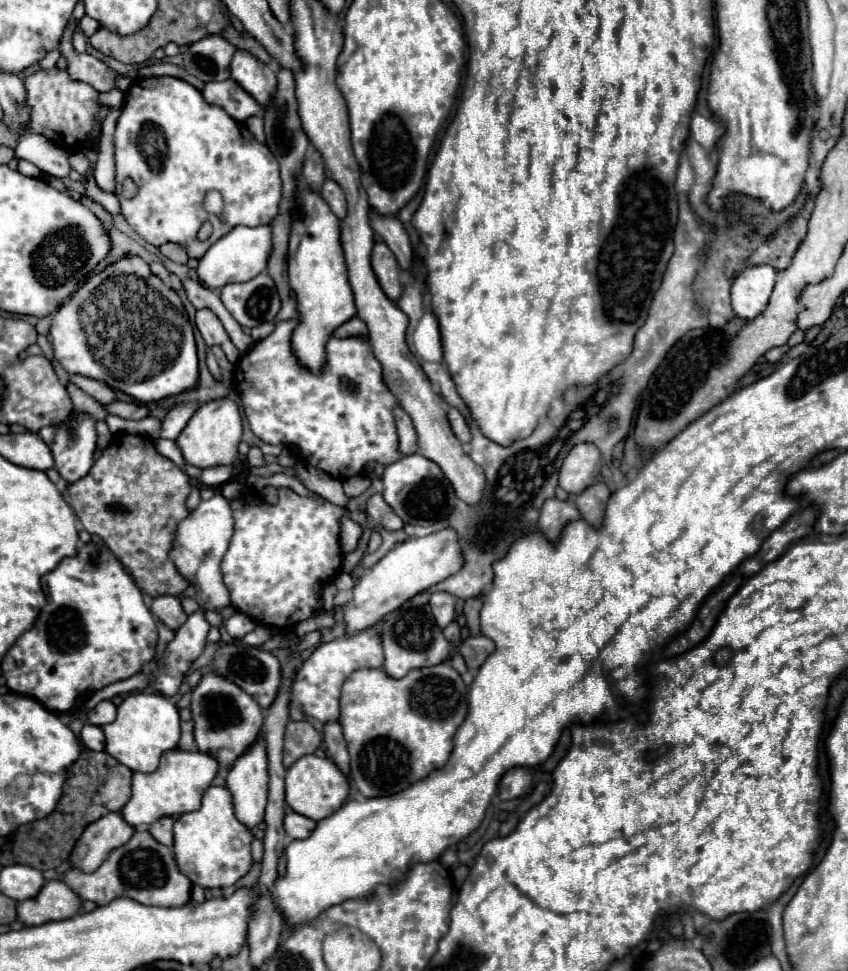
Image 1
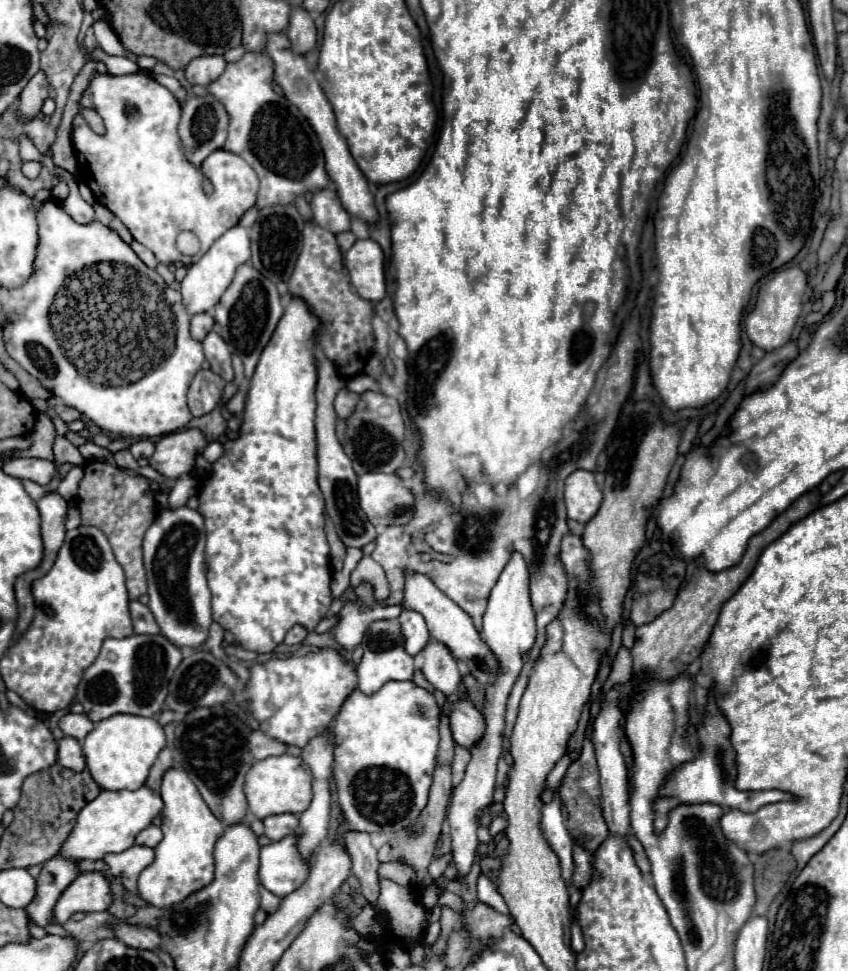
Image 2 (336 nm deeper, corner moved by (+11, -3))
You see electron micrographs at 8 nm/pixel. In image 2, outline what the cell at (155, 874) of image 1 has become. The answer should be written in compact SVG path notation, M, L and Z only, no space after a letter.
M132 845L130 849L126 849L122 853L106 855L104 859L110 865L112 875L116 875L128 891L136 893L138 875L140 875L140 871L144 871L154 861L154 849Z

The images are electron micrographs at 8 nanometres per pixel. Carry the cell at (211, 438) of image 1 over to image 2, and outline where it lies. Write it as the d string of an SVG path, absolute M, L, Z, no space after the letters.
M198 429L168 433L156 443L156 451L150 457L150 467L154 467L166 479L178 479L180 475L190 473L196 455L202 453L206 445L208 443Z

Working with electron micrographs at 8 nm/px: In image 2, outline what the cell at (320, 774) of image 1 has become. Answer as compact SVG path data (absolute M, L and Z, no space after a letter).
M278 755L270 759L256 761L254 767L246 773L244 793L250 805L250 813L258 819L278 815L278 813L302 813L310 805L312 799L312 775L306 763L300 757L292 755Z

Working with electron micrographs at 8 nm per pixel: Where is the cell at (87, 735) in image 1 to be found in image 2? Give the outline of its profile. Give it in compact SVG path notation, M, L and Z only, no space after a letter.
M64 737L58 741L58 763L66 769L72 769L72 771L82 771L86 767L82 747L76 739Z

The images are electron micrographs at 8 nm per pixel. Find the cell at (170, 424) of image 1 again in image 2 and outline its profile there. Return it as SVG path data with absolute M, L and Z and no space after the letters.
M140 439L140 441L136 441L136 443L130 447L130 453L132 453L136 459L140 459L140 457L150 459L152 453L154 453L154 443L152 443L150 439Z

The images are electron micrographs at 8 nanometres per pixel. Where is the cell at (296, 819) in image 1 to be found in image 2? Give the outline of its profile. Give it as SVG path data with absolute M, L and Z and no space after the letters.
M290 813L270 815L264 819L264 835L272 841L280 841L286 835L292 835L298 829L298 817Z

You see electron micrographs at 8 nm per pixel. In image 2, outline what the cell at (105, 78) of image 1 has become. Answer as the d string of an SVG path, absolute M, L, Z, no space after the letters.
M38 71L30 81L28 85L24 87L24 91L20 93L20 99L18 99L18 121L30 121L34 119L40 109L42 109L42 103L44 99L48 97L48 79L42 71Z

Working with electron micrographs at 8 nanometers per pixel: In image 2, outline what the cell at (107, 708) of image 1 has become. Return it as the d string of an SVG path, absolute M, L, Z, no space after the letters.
M68 713L68 715L64 715L64 717L60 719L58 727L64 731L64 735L82 741L82 739L94 729L94 723L92 723L84 713L78 713L78 715Z

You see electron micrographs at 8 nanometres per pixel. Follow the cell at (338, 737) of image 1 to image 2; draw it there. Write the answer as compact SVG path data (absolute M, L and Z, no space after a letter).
M356 831L346 833L346 847L354 861L352 873L358 877L366 901L370 905L376 905L380 895L380 877L378 877L380 861L376 857L376 849L372 847L368 833L356 833Z

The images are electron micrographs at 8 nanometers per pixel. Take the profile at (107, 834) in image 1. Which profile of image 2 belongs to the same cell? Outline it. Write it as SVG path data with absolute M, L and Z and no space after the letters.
M54 857L42 865L38 875L38 889L32 903L26 907L26 915L32 925L46 927L54 921L54 905L60 899L62 891L78 877L78 869L74 861L66 861L62 857Z

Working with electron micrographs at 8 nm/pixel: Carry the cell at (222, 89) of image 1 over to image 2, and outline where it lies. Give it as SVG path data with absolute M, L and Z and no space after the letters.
M212 95L188 97L188 101L182 107L182 119L178 123L178 135L180 135L180 141L182 141L182 151L184 151L186 161L200 167L202 161L210 153L224 147L226 129L228 129L228 113L226 113L226 109L222 107L220 101L216 101Z

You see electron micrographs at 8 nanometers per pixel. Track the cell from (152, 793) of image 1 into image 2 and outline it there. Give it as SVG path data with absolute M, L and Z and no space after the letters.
M146 785L136 791L100 791L76 817L76 825L60 847L60 857L68 861L98 861L108 853L120 853L134 845L134 837L146 829L162 811L160 795Z

